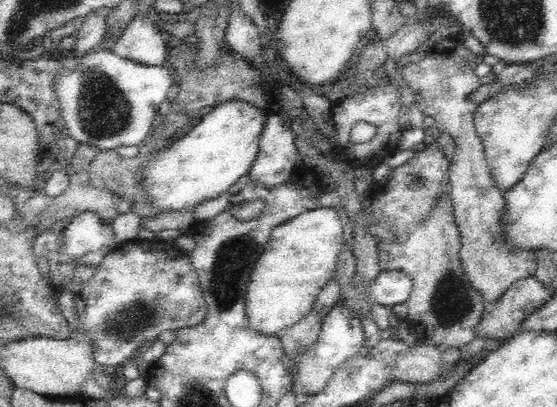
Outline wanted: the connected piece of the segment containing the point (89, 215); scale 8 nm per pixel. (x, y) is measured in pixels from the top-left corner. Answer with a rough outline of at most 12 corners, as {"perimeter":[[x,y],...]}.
{"perimeter":[[84,211],[60,238],[66,255],[80,258],[110,245],[111,225]]}

